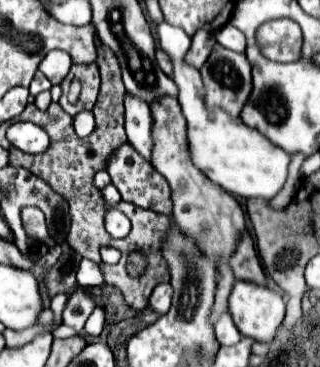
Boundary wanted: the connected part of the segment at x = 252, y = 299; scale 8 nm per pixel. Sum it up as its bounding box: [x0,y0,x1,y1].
[229,280,285,342]

